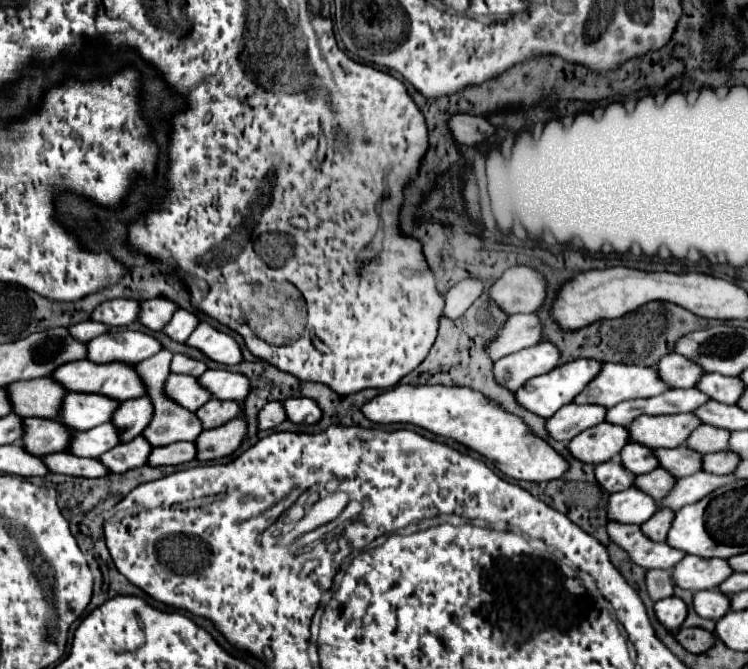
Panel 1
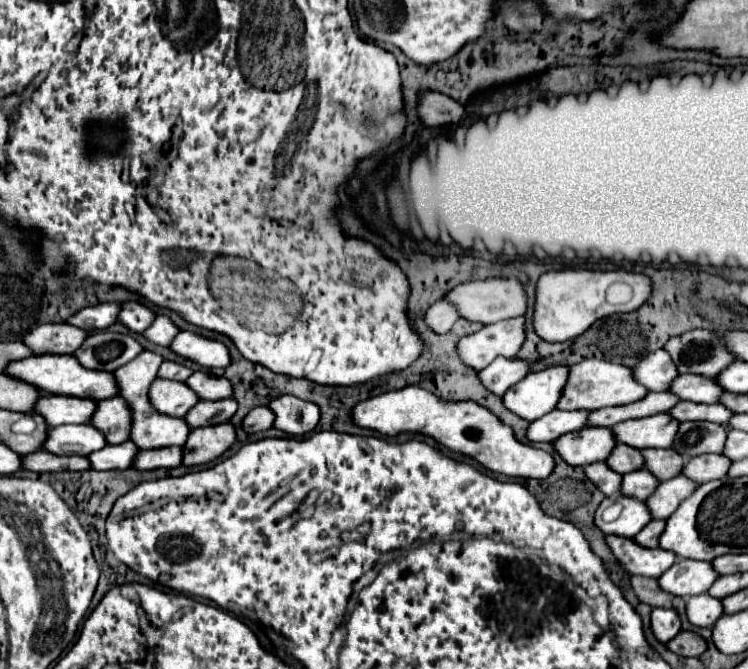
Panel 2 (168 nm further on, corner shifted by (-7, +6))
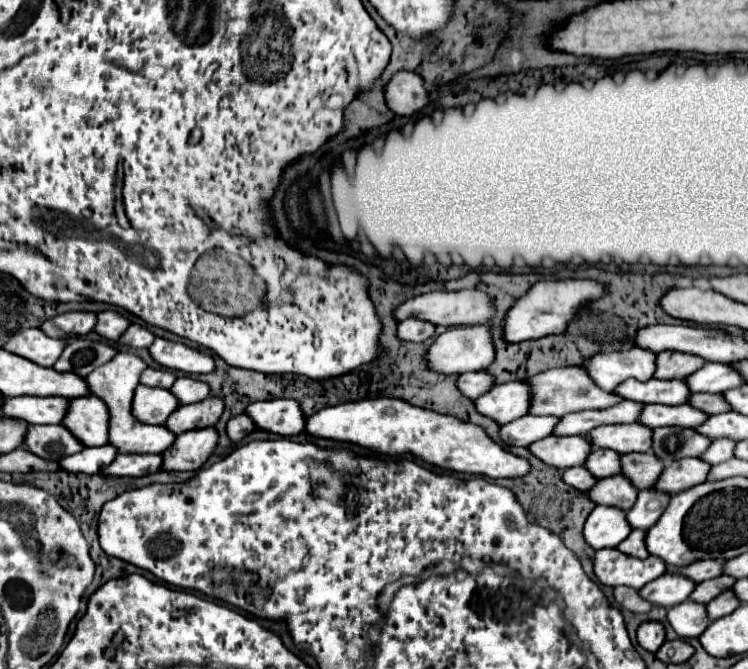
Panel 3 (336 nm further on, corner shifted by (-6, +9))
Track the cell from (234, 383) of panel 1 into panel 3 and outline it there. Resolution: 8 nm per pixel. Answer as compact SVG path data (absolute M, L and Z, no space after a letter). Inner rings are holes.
M181 376L175 380L175 384L169 388L169 392L177 398L177 402L183 406L183 404L195 404L195 402L201 402L209 396L209 390L207 390L207 384L199 382L199 380L193 380L193 378L187 378L187 376Z

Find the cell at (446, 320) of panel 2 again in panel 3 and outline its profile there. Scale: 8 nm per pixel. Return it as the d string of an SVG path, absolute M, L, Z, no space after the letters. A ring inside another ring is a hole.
M407 318L407 322L399 322L397 326L397 338L405 342L425 342L435 332L435 326L419 320Z

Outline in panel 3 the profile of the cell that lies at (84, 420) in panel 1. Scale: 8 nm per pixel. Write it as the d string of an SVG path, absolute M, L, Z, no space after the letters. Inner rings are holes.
M17 396L5 398L1 414L7 418L25 420L27 424L59 424L67 410L67 398L35 398Z

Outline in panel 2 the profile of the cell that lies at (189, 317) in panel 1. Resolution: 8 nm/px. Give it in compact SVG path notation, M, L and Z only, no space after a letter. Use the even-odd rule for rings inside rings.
M158 315L156 321L144 331L144 335L156 343L156 345L170 345L174 341L174 337L180 333L178 325L168 317L168 315Z

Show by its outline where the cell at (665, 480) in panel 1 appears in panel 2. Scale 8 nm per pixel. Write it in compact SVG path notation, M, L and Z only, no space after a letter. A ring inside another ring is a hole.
M638 469L638 471L624 475L622 493L630 495L630 497L640 497L644 501L656 491L658 485L660 485L660 481L656 477L652 477L652 473L648 473L648 469Z

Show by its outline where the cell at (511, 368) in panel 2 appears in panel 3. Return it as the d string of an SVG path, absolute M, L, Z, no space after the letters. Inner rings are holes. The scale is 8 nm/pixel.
M467 372L457 378L457 388L465 398L475 400L479 394L483 394L483 390L491 388L491 378L487 378L483 372Z

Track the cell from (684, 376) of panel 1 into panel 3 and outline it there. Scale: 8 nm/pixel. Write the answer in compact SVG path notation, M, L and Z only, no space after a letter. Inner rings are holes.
M631 348L625 352L599 352L599 354L593 354L589 360L585 360L583 368L587 370L587 376L601 390L611 392L615 386L619 386L627 378L635 378L641 382L649 380L653 376L653 370L655 370L655 354L647 354L647 350L639 350L639 348Z

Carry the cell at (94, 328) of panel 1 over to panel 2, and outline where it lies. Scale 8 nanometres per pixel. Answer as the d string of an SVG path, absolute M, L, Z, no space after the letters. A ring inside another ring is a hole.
M48 323L48 325L40 325L36 327L32 333L28 333L28 337L24 337L26 345L32 345L32 349L36 349L36 355L44 355L44 353L74 353L84 339L88 337L86 329L80 329L76 325L70 323Z

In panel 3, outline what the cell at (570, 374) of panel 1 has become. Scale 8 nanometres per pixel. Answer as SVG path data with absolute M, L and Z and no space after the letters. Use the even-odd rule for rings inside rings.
M527 382L493 386L475 400L475 410L501 426L527 414Z

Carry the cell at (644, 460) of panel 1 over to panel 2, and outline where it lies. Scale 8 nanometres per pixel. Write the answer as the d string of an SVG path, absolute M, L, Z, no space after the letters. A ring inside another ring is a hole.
M618 443L606 461L620 475L626 475L630 471L638 471L638 469L644 467L642 451L630 447L630 445L624 445L624 443Z

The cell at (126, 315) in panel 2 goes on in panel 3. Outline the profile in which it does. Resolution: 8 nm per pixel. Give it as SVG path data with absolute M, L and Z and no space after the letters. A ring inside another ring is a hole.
M107 310L107 312L97 314L97 324L95 324L93 330L95 330L99 336L115 342L115 340L119 338L119 334L123 332L123 328L127 328L127 326L129 326L129 320L125 320L125 318L123 318L121 314L117 314L117 312Z

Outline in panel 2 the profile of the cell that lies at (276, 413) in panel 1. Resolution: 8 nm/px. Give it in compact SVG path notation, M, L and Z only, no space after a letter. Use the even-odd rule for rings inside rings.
M256 407L244 417L244 429L248 433L258 433L266 431L274 425L274 413L270 407Z

